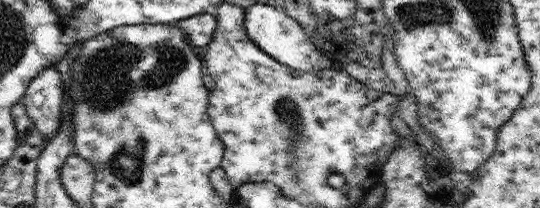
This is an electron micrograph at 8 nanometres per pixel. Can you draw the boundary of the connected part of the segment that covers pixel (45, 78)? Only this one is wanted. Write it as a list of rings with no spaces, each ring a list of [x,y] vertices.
[[[55,66],[38,73],[22,99],[30,121],[46,142],[58,133],[64,104],[64,86]]]

